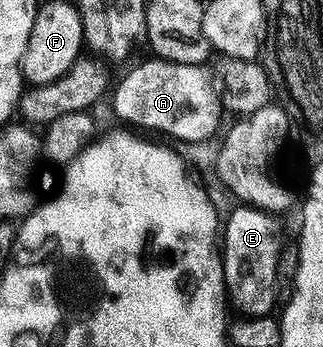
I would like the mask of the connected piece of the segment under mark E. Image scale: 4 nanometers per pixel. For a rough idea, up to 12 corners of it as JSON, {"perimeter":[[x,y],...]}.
{"perimeter":[[239,205],[222,232],[225,289],[246,318],[276,300],[277,215]]}

